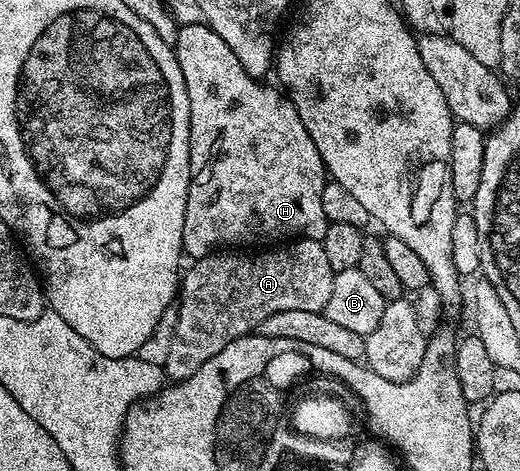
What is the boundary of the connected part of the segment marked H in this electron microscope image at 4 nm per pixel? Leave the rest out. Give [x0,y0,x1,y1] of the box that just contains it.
[173,25,328,258]

